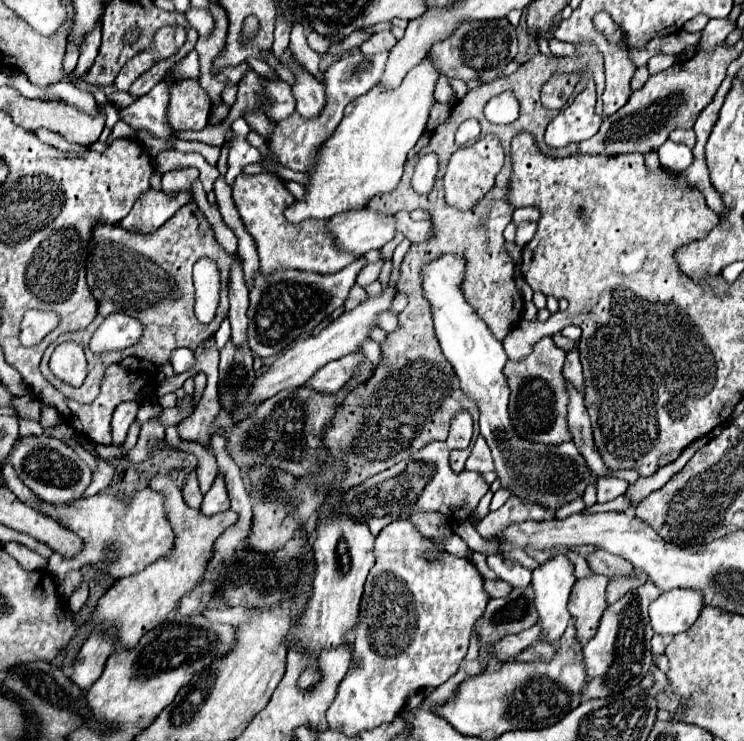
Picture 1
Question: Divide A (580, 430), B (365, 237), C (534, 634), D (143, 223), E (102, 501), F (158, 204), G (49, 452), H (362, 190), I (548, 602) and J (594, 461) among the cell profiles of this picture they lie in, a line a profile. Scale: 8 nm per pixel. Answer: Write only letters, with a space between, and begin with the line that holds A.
A J
B
C
D F
E
G
H
I

